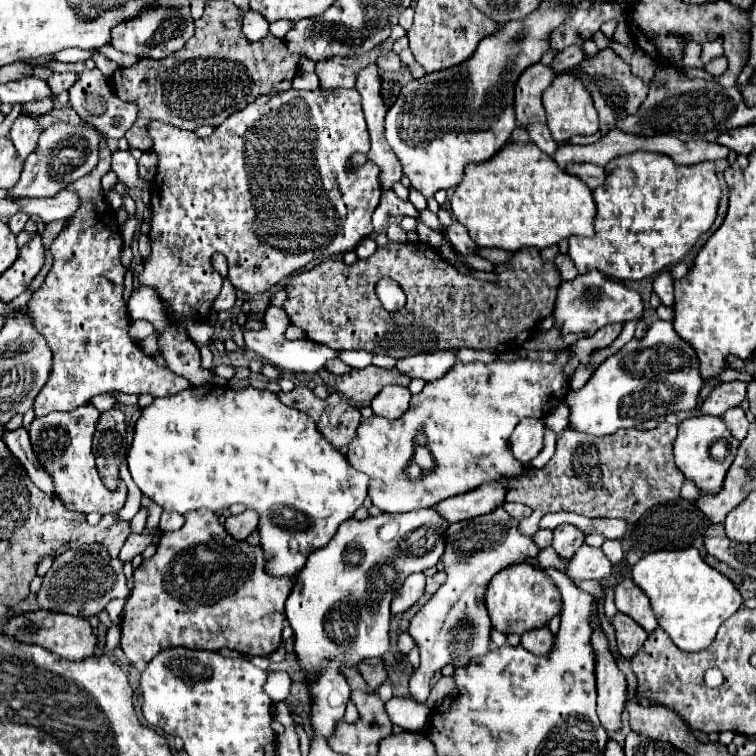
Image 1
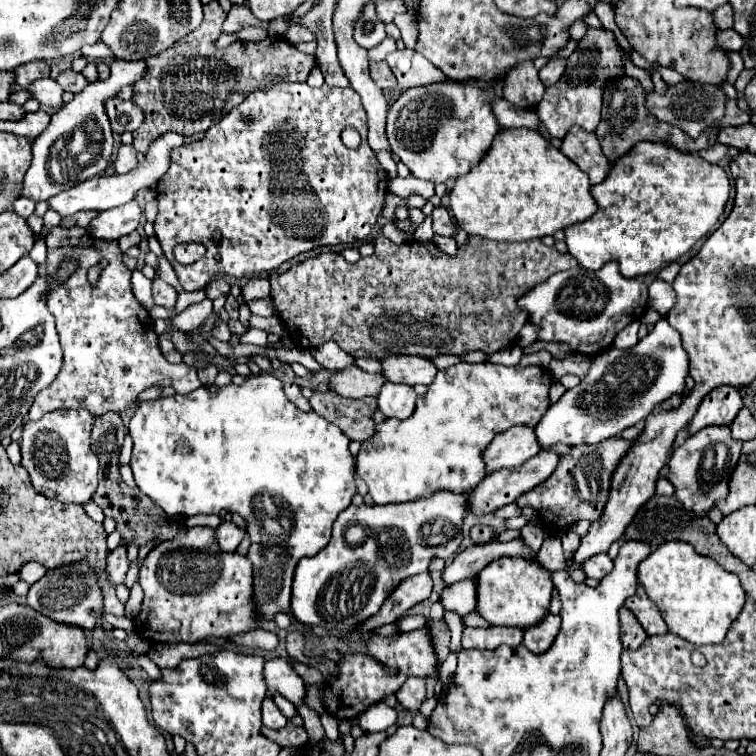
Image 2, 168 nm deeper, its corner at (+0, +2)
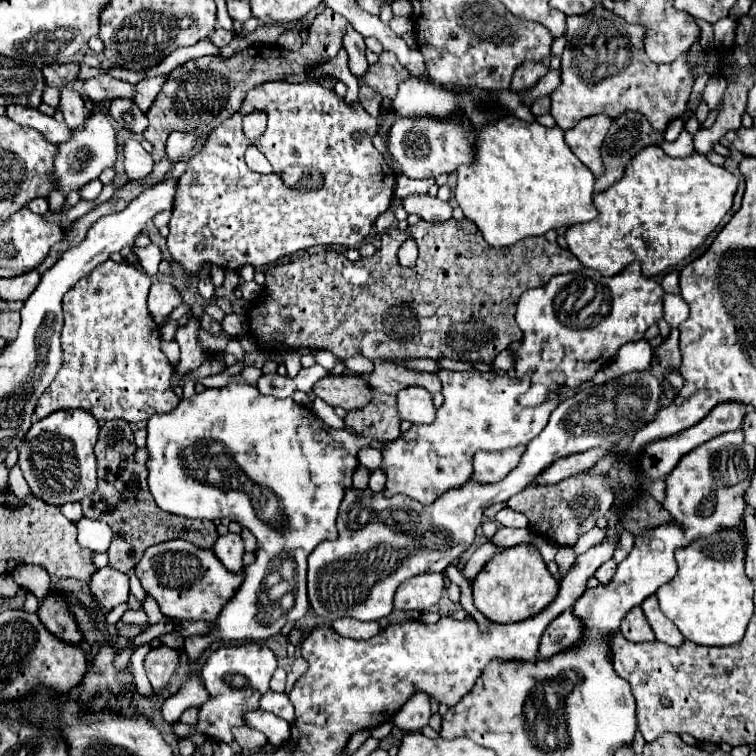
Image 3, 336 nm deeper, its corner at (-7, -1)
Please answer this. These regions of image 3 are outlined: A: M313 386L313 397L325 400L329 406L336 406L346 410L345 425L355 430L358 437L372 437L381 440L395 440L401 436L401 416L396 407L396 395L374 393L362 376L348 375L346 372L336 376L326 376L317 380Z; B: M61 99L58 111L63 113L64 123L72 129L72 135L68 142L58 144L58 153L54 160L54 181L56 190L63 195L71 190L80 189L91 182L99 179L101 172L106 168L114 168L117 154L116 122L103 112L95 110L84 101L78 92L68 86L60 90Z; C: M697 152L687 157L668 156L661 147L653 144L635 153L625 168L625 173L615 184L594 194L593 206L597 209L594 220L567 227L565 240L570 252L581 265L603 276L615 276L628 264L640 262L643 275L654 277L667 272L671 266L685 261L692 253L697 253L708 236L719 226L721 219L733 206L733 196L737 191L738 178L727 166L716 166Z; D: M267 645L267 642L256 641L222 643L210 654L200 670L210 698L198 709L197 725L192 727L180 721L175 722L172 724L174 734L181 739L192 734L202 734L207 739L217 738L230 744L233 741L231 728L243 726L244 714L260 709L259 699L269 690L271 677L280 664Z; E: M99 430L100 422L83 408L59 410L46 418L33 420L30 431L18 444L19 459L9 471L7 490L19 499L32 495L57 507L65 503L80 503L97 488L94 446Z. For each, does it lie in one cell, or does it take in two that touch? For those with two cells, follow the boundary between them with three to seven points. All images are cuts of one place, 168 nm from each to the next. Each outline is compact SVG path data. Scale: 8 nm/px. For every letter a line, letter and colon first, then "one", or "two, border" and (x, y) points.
A: two, border (374, 393), (371, 399), (362, 407), (355, 410), (350, 409), (347, 412)
B: two, border (93, 109), (83, 125), (72, 130)
C: one
D: one
E: two, border (17, 463), (30, 489), (30, 494)

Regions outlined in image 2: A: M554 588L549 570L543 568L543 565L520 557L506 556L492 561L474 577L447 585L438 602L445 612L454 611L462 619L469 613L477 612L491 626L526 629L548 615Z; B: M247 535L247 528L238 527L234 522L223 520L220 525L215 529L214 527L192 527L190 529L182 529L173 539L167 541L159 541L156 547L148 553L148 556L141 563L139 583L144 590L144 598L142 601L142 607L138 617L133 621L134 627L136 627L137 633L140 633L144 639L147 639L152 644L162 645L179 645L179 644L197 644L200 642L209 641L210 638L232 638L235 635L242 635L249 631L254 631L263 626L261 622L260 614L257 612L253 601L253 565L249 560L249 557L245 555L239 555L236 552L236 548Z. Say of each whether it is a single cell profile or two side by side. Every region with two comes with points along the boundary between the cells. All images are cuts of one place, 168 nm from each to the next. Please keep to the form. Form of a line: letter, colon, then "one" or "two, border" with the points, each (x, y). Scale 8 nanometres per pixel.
A: two, border (476, 576), (475, 594), (476, 611)
B: two, border (216, 529), (215, 537), (219, 547), (228, 552), (235, 551)

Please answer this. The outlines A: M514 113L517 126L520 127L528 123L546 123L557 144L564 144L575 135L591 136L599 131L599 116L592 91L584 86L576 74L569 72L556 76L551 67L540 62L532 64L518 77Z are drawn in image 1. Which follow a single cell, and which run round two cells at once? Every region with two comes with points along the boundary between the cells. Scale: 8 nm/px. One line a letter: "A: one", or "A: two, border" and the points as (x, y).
A: two, border (556, 77), (541, 93), (545, 122)

